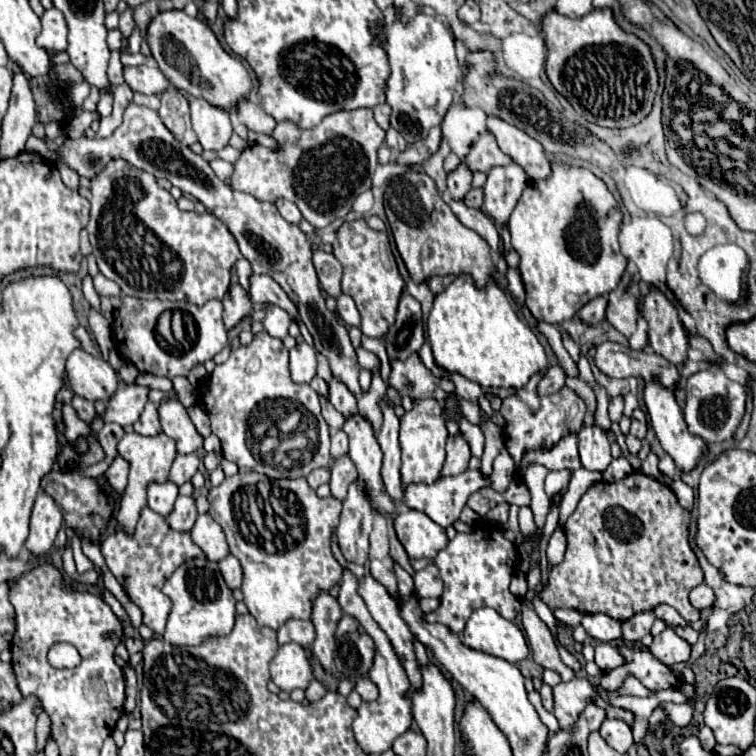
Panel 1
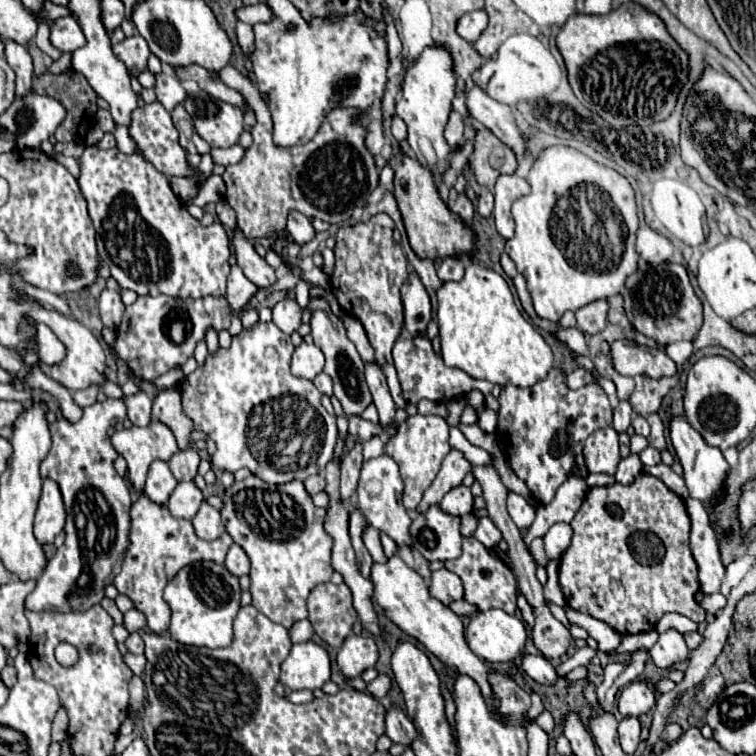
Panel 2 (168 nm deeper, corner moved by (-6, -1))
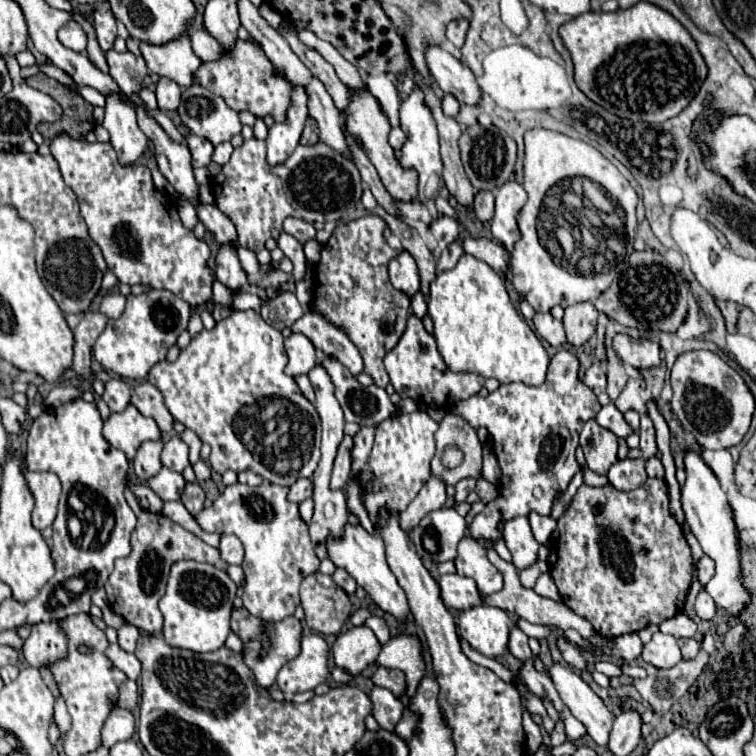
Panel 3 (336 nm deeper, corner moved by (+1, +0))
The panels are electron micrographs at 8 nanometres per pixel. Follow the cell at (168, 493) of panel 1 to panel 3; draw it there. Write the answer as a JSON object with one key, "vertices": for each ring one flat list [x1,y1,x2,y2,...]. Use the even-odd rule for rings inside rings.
{"vertices":[[146,440,140,444,136,458,134,458,134,472,138,478,148,480,152,478,160,468,160,452,162,452,162,440]]}

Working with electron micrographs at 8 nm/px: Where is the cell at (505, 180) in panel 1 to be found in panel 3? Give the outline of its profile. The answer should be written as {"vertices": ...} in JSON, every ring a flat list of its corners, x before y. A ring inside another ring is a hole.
{"vertices":[[506,182,496,190,496,212,492,218,492,236,506,248,520,240,516,216,526,204,526,190,518,182]]}

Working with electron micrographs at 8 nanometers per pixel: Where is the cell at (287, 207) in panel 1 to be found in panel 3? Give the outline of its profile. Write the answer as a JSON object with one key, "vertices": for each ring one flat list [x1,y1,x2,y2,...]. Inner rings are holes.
{"vertices":[[288,218,288,220,284,222,284,230,286,230,288,234,292,234,296,240,300,240,302,244,308,242,308,240,312,240,312,238,316,236,316,228,314,228,310,222,300,220,300,218]]}

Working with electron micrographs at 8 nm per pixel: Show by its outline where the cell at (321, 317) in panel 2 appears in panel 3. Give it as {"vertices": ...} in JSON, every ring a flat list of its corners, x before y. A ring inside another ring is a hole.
{"vertices":[[328,358,322,364,336,386,336,398,344,410,346,422,356,422,358,426,378,426,382,420,396,412,384,388,364,388,338,360]]}

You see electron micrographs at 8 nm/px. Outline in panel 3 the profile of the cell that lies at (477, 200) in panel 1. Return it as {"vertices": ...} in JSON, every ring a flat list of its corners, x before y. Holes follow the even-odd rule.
{"vertices":[[478,192,474,200,474,214,480,222,488,222,494,216,494,194,492,192]]}

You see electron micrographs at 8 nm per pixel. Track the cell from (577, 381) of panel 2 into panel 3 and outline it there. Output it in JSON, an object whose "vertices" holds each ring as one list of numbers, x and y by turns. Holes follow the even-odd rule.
{"vertices":[[596,362,596,364,592,364,588,370,586,370,586,374,584,374,584,384,586,386,590,386,590,388,598,388,598,390,606,390,606,372,604,372,604,368]]}

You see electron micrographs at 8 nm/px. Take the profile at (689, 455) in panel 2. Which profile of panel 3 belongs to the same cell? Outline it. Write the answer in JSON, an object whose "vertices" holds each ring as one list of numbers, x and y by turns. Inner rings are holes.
{"vertices":[[694,450,686,452,684,456,686,464,686,484,682,488,682,508,686,512,686,520,690,524,692,534,698,538,702,550,706,556,710,556,716,562,716,576,704,586,704,590,714,598,718,608,724,608,730,618,738,618,744,608,750,604,748,590,742,584,742,566,740,566,740,544,738,544,738,532,736,522,732,518,732,508,728,504,728,496,722,490,718,478,708,468,708,464,702,460,702,456]]}

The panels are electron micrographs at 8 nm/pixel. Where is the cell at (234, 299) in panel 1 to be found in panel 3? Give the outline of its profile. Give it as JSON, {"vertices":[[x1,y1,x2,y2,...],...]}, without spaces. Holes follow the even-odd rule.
{"vertices":[[218,246,214,262,216,262,216,268,214,268,216,278,232,292,238,292,248,282,248,276,240,266,238,252,234,246]]}

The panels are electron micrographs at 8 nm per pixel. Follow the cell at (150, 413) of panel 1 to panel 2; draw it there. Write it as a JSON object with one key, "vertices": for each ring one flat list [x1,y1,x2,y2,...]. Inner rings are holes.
{"vertices":[[143,391,139,395,123,397,123,399,127,403,127,415,129,415,131,423,139,425,139,427,147,427,151,423,151,405,153,405,153,399,149,399]]}

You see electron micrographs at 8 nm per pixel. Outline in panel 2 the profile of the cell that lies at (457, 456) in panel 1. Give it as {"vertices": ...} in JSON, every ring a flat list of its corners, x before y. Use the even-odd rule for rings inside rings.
{"vertices":[[451,449,451,453,445,457,445,461,443,461,443,465,441,465,441,471,437,473,435,481,433,481,431,487,425,491,425,495,423,495,417,511,423,513,423,511,427,511,431,505,439,503,439,501,443,499,443,495,445,495,449,489,457,487,469,471,471,471,471,463,467,461,467,457,465,457,461,451]]}

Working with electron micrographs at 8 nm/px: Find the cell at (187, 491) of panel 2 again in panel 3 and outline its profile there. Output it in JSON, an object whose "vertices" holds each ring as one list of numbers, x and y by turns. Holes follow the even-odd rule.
{"vertices":[[164,468,146,480,146,484,166,502,166,500,180,500,180,494,184,490,184,478,178,472,172,472,170,468]]}

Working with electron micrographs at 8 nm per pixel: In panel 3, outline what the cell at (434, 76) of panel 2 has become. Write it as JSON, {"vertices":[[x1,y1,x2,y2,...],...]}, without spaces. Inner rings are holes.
{"vertices":[[418,88,412,90,412,94,408,96,408,100,402,102,400,106,400,126,406,134,406,144,402,148,402,156,400,156,400,164,404,166,404,170,416,170,418,172,418,196,416,202,422,202,422,192,424,186,428,182,428,178,432,174,442,176,442,160,440,160,440,146,438,146,438,132,436,132,436,122,430,114,430,110,424,106,424,96]]}

